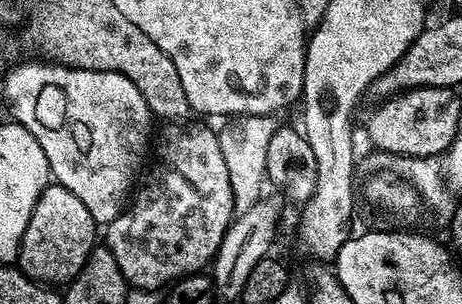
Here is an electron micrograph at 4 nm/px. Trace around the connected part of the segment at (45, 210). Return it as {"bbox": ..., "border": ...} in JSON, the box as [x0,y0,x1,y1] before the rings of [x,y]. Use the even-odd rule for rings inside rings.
{"bbox":[17,183,96,287],"border":[[[51,183],[40,195],[40,199],[32,211],[32,219],[28,219],[28,227],[24,231],[20,243],[17,268],[21,269],[33,281],[40,281],[51,287],[65,286],[73,281],[76,275],[80,275],[80,271],[88,263],[90,253],[96,247],[94,232],[96,232],[96,226],[92,215],[88,215],[88,207],[84,207],[84,202],[76,195],[72,195],[72,191],[68,191],[68,187]]]}

